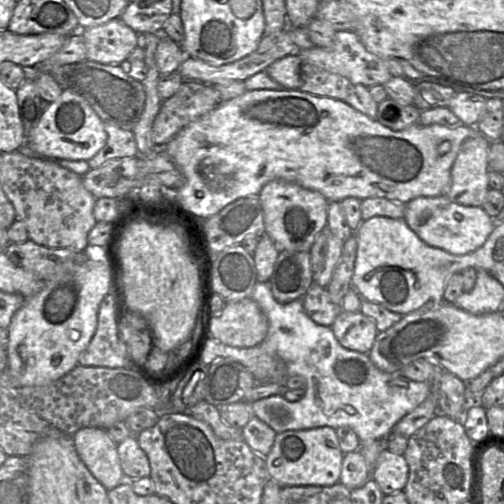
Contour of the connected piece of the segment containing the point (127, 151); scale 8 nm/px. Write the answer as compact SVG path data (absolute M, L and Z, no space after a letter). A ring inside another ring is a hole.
M104 122L107 141L87 162L90 168L102 166L109 160L121 157L134 157L138 154L133 131L124 130L109 122Z

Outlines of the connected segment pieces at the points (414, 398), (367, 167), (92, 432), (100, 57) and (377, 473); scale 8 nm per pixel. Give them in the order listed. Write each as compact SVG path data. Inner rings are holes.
M269 280L265 283L257 281L251 298L259 305L269 324L267 335L260 344L262 349L268 354L278 356L285 363L288 377L300 375L306 380L306 392L299 401L290 402L282 394L278 394L251 403L253 415L277 434L289 430L305 430L323 426L333 429L348 426L357 434L360 442L386 438L406 414L419 406L431 394L430 384L413 381L401 372L382 371L373 364L368 353L343 347L336 339L331 326L321 326L306 314L303 297L290 303L279 303L272 294Z
M299 89L294 90L247 90L242 95L219 103L213 110L196 121L191 122L175 135L164 147L165 152L173 160L176 167L185 178L183 186L177 189L166 188L166 198L175 212L184 212L195 220L205 220L225 206L239 198L250 195L259 195L265 184L272 180L281 179L287 182L321 193L329 202L341 201L347 197L355 197L360 200L370 197L386 198L394 202L407 203L419 196L444 195L451 183L451 170L453 163L461 149L462 144L469 138L481 135L476 126L458 124L445 126L441 124L422 125L414 123L402 130L392 130L382 125L377 119L356 110L348 103L325 96L316 96Z
M85 427L73 434L77 453L93 476L109 491L127 480L119 461L117 444L106 429Z
M119 17L108 22L82 28L86 59L102 64L121 64L137 47L137 32Z
M386 449L380 453L371 478L384 495L403 491L409 474L409 467L403 455Z

